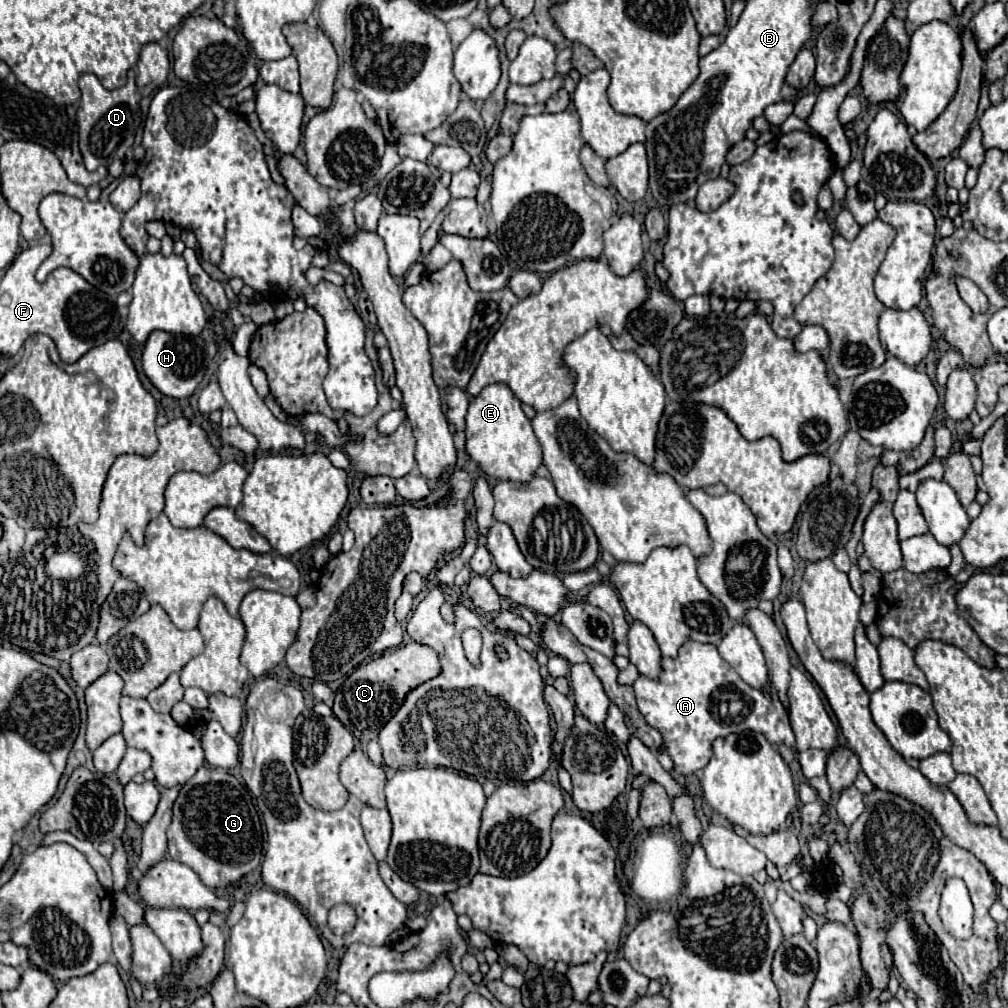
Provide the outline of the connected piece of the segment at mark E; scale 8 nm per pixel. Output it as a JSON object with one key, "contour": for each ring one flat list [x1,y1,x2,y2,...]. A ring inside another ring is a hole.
{"contour":[[501,383,487,385,477,397,471,397,465,417,465,449,469,457,491,477,527,483,541,465,541,447,533,435,531,421,521,411,521,401]]}

